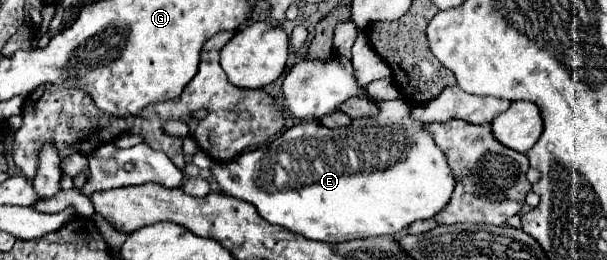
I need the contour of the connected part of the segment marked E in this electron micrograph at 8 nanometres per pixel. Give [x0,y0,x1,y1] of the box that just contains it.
[211,101,455,243]

